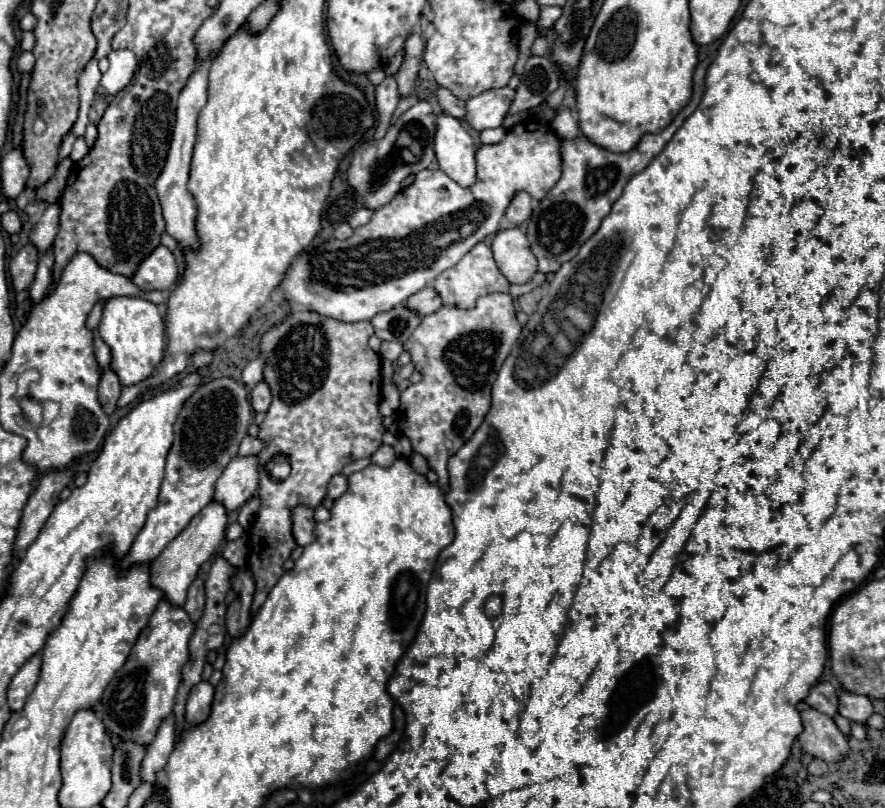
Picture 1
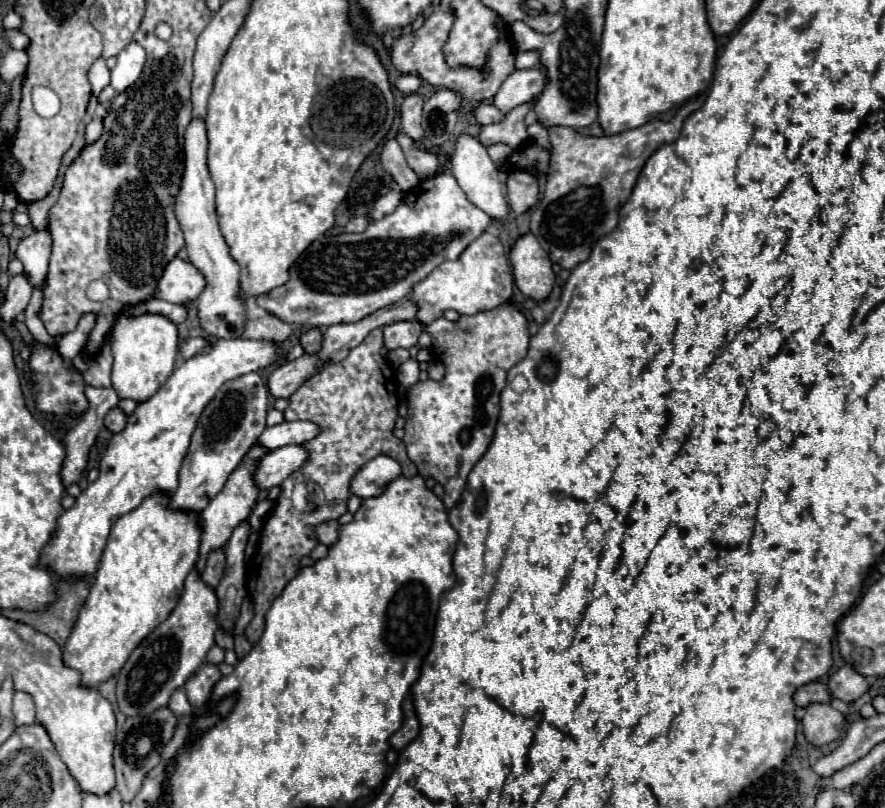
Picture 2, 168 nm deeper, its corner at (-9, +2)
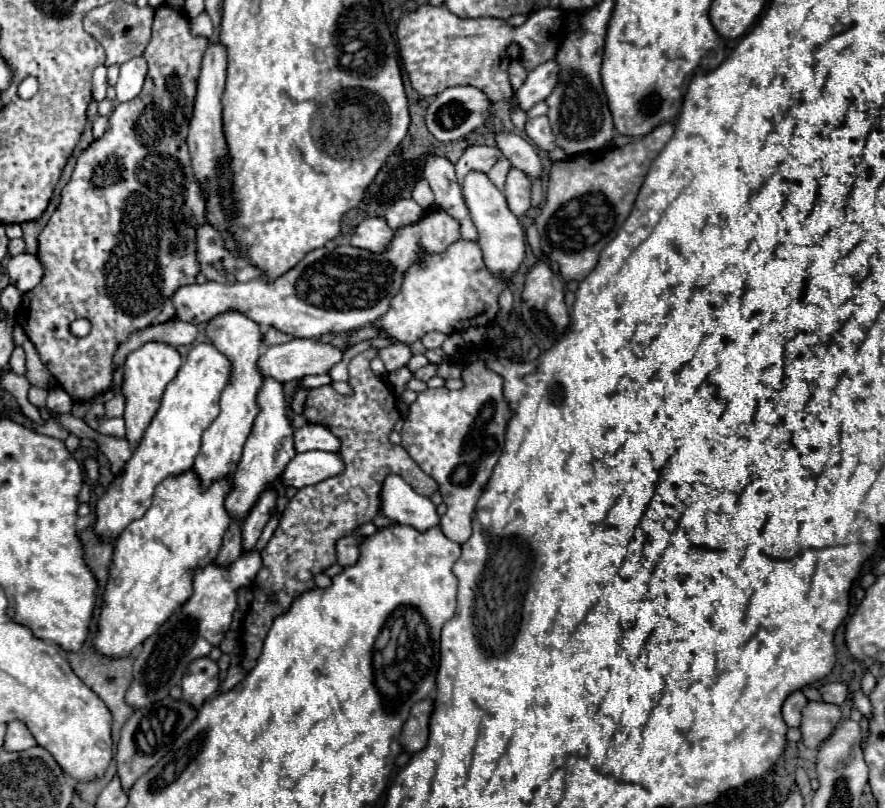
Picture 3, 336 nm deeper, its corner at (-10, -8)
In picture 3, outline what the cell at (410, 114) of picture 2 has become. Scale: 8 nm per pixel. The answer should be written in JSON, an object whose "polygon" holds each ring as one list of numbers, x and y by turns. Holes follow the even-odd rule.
{"polygon":[[423,154,421,162,423,174,435,194,435,202,461,222,461,236,465,240,477,240,477,230,469,218,469,210,465,208,461,186,455,176,455,166,437,154]]}

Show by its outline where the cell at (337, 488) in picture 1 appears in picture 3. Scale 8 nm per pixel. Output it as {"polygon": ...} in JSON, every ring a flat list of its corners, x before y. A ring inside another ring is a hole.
{"polygon":[[389,474,383,482,381,514,401,524,409,524,421,532,439,524,435,504,427,496,413,492,413,488,397,474]]}

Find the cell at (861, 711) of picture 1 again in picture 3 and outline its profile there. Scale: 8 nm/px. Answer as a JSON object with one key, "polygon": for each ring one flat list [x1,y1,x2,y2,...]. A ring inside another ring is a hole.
{"polygon":[[843,682,825,684,825,686,819,688,819,692,823,694,823,700,825,700,825,702,837,704,837,706,841,706,841,704,849,698,849,688,847,688,847,684,843,684]]}

